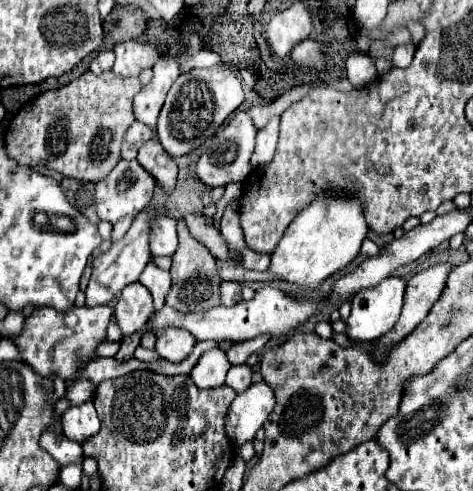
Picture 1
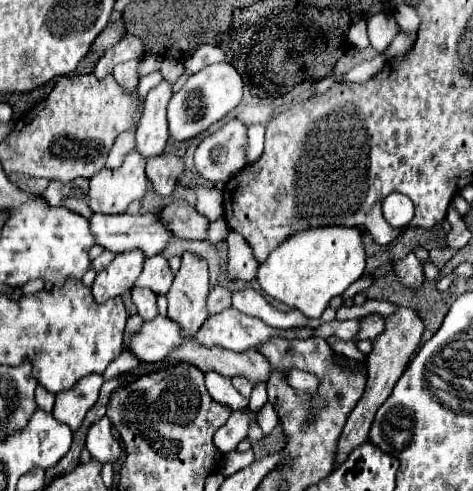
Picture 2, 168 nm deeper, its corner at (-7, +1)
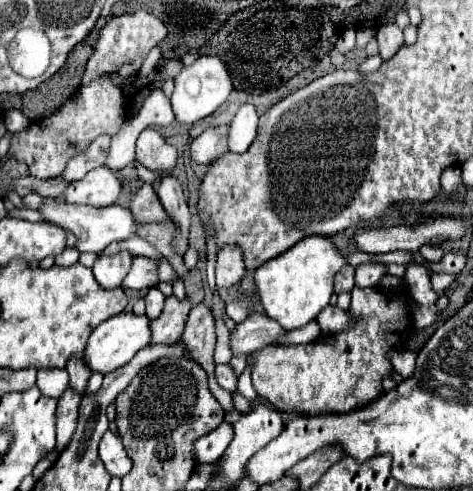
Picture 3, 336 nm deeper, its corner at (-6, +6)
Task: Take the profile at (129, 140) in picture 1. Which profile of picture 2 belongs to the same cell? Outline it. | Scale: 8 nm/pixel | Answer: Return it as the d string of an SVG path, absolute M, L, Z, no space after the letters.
M123 132L115 138L109 154L107 154L107 162L105 168L119 168L125 160L125 156L135 148L135 134L131 132Z

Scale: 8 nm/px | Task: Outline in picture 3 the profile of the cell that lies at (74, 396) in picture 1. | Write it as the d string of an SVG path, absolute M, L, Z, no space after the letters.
M70 359L68 365L66 365L66 371L70 375L70 387L80 393L80 395L86 395L86 385L88 385L88 379L92 375L90 367L80 361L80 359Z

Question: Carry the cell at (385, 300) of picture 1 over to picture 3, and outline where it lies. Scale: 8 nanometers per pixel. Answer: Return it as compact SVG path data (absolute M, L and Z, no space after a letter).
M250 313L232 333L232 351L234 355L252 353L270 345L280 345L288 331L282 329L274 319L264 313Z

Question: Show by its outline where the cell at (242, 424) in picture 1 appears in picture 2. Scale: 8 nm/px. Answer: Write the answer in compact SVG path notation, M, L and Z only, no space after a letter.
M237 410L231 414L231 418L227 420L225 426L221 426L217 432L215 432L215 446L219 452L227 454L231 450L237 448L237 444L247 438L247 430L249 426L257 420L257 414L255 412L249 412L249 410Z

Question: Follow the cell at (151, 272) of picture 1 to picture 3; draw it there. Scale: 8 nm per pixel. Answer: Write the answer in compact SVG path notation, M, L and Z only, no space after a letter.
M134 257L132 269L124 279L124 289L150 289L158 285L158 261L150 257Z

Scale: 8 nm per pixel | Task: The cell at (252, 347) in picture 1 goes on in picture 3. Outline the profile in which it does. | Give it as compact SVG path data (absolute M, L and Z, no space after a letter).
M349 265L338 272L334 282L334 292L340 294L342 292L351 292L354 283L355 268Z

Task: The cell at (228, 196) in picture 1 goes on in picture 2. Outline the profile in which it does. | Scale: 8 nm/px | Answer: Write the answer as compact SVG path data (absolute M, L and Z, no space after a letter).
M225 217L218 218L215 222L210 223L208 228L207 240L210 243L217 244L227 237L230 230L225 222Z

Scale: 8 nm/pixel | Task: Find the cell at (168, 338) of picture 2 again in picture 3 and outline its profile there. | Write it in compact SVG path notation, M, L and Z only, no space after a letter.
M130 311L118 313L110 319L106 319L102 325L98 325L98 329L94 329L94 333L90 335L88 347L86 347L86 365L92 371L100 371L100 373L110 373L122 365L126 365L140 349L144 349L146 345L150 345L150 319L146 315L138 317Z

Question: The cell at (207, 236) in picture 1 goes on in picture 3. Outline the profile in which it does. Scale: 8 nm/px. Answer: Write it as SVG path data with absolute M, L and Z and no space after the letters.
M144 183L144 187L138 189L136 195L132 195L130 209L132 209L134 219L138 223L162 223L162 221L170 221L170 215L166 215L166 209L162 207L154 187L148 185L148 183Z

